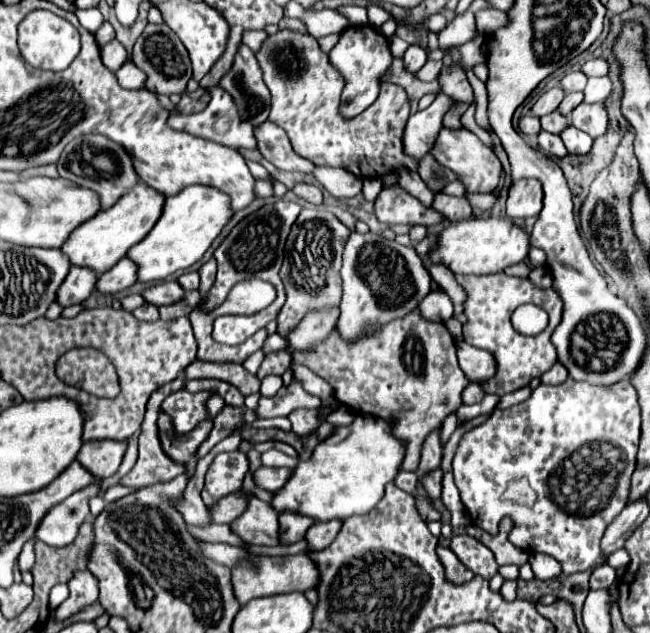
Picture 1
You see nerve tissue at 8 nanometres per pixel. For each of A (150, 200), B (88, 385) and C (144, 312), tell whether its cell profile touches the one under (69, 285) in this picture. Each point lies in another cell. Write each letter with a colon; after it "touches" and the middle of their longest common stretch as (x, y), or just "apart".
A: touches (86, 267)
B: apart
C: apart

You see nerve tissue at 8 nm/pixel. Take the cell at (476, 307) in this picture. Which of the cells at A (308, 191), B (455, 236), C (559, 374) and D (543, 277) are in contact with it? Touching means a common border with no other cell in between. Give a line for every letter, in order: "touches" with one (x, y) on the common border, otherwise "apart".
A: apart
B: touches (479, 274)
C: touches (549, 367)
D: touches (537, 285)

